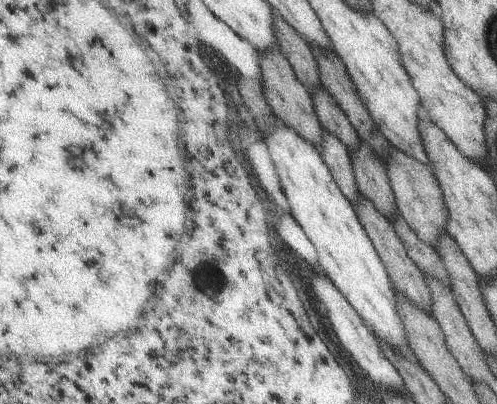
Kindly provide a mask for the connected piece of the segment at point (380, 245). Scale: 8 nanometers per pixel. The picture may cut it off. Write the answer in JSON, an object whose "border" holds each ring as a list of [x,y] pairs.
{"border":[[[363,195],[356,200],[354,209],[361,226],[365,229],[374,249],[378,252],[381,262],[385,265],[385,270],[395,292],[401,293],[402,297],[407,297],[415,306],[422,308],[424,312],[430,313],[431,293],[424,274],[416,265],[416,262],[413,262],[413,259],[409,258],[409,255],[405,252],[405,247],[395,232],[393,222],[384,214],[381,214],[381,211],[378,211],[375,205]]]}

